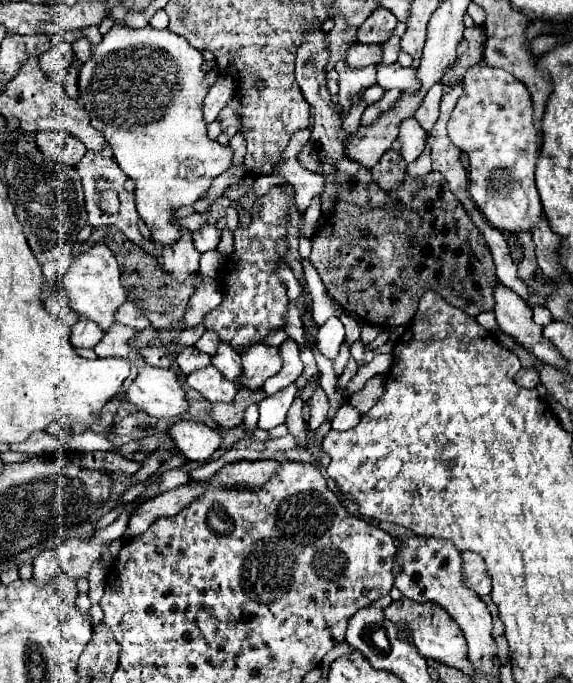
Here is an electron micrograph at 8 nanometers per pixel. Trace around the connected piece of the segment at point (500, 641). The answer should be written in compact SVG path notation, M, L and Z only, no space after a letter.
M504 636L496 638L496 660L498 660L500 666L504 666L504 664L508 662L508 658L506 658L508 652L510 652L510 650L508 650L508 642L506 642L506 638L504 638Z

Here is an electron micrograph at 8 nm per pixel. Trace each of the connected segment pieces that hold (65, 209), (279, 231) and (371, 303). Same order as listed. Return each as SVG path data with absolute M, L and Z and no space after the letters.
M26 134L26 138L10 154L6 164L6 180L10 200L16 206L16 218L22 222L28 244L42 266L44 292L40 294L40 300L46 302L60 286L60 272L68 268L76 236L86 224L80 176L76 176L76 170L70 166L44 160L36 144L30 140L30 134Z
M274 186L262 200L262 210L258 216L252 218L248 228L238 228L234 232L234 254L225 260L222 273L226 274L219 279L222 282L222 304L214 308L206 316L206 326L218 332L220 340L226 344L232 344L232 348L240 350L248 344L262 342L266 334L272 330L278 330L284 326L284 312L288 310L288 298L286 298L286 286L276 278L276 264L278 260L284 260L286 254L286 224L288 224L288 192L284 192L280 186Z
M430 172L424 178L406 176L398 188L388 192L388 204L378 208L360 208L344 200L336 202L334 214L328 216L312 236L312 252L308 260L318 270L330 296L346 312L356 314L362 322L382 328L402 326L412 320L418 298L428 290L438 292L448 304L468 312L470 316L494 310L494 288L500 282L490 260L490 250L470 216L464 212L464 206L446 186L444 176Z

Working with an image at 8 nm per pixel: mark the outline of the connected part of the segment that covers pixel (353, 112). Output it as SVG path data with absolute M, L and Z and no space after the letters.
M356 102L356 104L350 108L350 112L342 118L342 130L344 130L346 136L354 134L354 132L360 128L360 116L362 116L364 108L366 108L366 106L364 106L362 102Z

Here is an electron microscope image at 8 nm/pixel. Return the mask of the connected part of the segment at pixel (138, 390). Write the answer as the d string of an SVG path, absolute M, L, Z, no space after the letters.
M138 358L138 376L126 390L126 400L154 418L176 418L188 412L184 390L178 374L164 368L154 368Z

